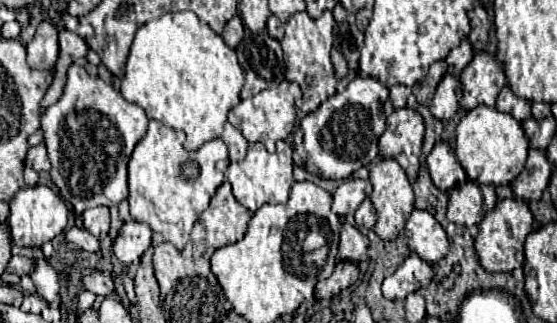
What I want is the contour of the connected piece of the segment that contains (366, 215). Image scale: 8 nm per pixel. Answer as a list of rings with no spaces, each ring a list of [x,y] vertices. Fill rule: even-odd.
[[[366,198],[366,200],[358,206],[358,210],[356,210],[356,214],[354,214],[354,220],[356,220],[358,226],[364,226],[364,228],[372,228],[372,226],[376,224],[376,210],[374,210],[370,198]]]

